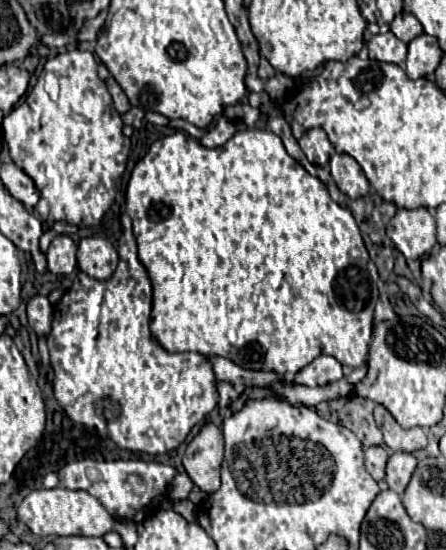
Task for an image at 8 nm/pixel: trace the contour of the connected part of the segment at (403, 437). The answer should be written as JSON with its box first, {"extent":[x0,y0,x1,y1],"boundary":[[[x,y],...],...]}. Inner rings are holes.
{"extent":[374,405,426,453],"boundary":[[[376,405],[374,409],[374,417],[378,419],[378,427],[384,433],[384,443],[392,449],[392,451],[404,451],[404,453],[414,453],[418,449],[426,447],[426,435],[420,427],[412,427],[412,429],[402,429],[396,419],[382,407]]]}

